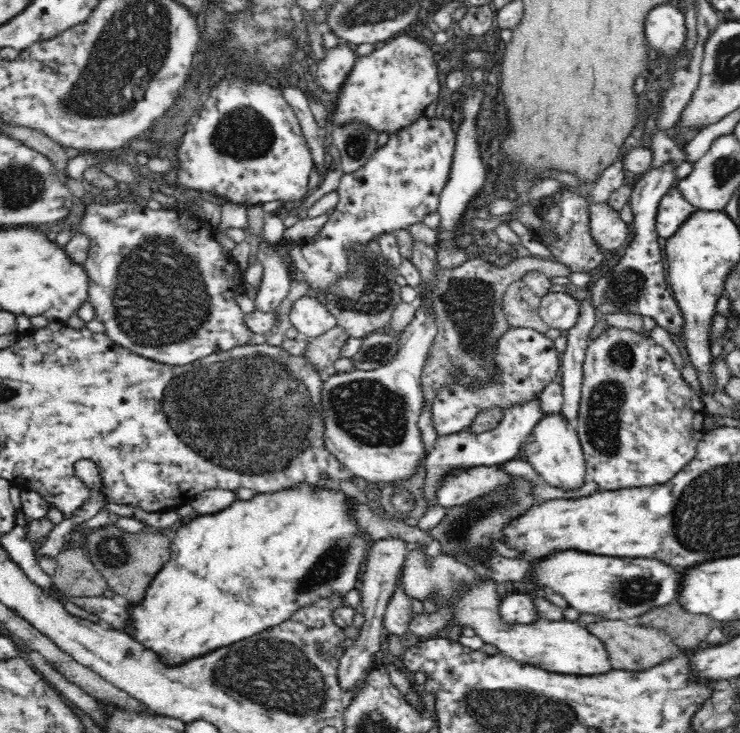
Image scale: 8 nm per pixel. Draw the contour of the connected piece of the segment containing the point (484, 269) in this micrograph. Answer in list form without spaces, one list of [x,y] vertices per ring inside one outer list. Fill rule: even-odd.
[[[414,242],[412,254],[412,264],[419,270],[420,275],[417,301],[421,298],[425,302],[427,312],[434,316],[434,325],[437,328],[421,376],[423,401],[428,408],[433,406],[436,396],[446,386],[452,386],[452,384],[463,386],[463,388],[474,388],[474,384],[488,386],[500,378],[502,371],[496,365],[496,354],[498,354],[500,340],[506,336],[506,332],[511,328],[506,313],[504,313],[504,296],[506,296],[506,290],[512,282],[522,279],[522,276],[528,272],[536,272],[536,270],[550,279],[554,276],[567,277],[571,272],[570,268],[566,268],[563,264],[558,264],[551,259],[533,259],[528,256],[516,256],[513,263],[503,268],[489,262],[488,256],[487,259],[486,257],[466,259],[463,264],[456,265],[452,269],[444,269],[440,267],[437,252],[430,245],[417,242]]]

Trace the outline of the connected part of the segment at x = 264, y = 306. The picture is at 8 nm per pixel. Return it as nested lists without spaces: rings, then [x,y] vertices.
[[[262,242],[257,250],[256,260],[263,270],[262,284],[256,290],[257,296],[252,300],[256,309],[260,312],[275,312],[283,297],[288,293],[291,280],[288,278],[286,269],[283,267],[275,247],[269,242]]]

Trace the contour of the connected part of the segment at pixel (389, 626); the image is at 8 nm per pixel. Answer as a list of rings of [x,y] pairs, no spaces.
[[[402,565],[402,569],[399,570],[396,592],[392,594],[392,598],[390,598],[390,602],[388,602],[388,605],[386,605],[385,608],[383,628],[386,634],[395,634],[400,636],[405,632],[409,633],[409,622],[414,612],[412,611],[411,597],[408,595],[408,592],[405,592],[405,588],[403,588],[403,584],[401,584],[400,580],[400,578],[402,578],[402,570],[404,570],[404,568],[405,566]]]

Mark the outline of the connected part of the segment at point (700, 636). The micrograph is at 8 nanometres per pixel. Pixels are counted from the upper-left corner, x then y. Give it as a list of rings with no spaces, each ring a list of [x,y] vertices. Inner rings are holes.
[[[673,602],[650,610],[634,623],[663,629],[680,651],[693,651],[704,645],[716,621],[706,615],[688,614]]]

